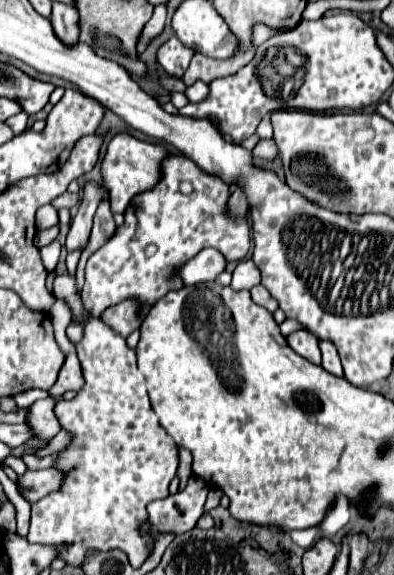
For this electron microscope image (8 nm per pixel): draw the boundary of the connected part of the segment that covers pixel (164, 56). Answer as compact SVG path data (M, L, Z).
M172 37L166 45L162 45L162 47L158 49L158 61L160 61L160 65L162 65L172 77L184 75L184 71L188 69L190 61L192 61L192 55L194 55L194 51L188 49L188 47L184 47L184 45L180 43L180 39L176 39L176 37Z

